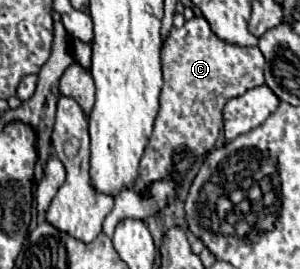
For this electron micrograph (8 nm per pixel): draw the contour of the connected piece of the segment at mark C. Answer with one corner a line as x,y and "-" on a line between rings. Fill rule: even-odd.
193,17
185,21
183,27
173,27
163,43
161,51
161,61
163,61
163,79
167,85
161,89
161,109
155,121
153,135
149,139
149,145
145,149
145,155
139,165
139,175
133,183
133,191
147,195
151,183
155,181
165,181
169,177
175,179
177,185
183,183
183,177
191,171
193,163
205,155
209,149
215,147
217,137
223,127
223,107
229,99
235,99
243,95
243,91
249,91
251,87
261,87
263,81
263,53
259,47
235,47
223,43
217,35
213,35
207,19
204,17
-
181,153
181,159
175,163
175,155

